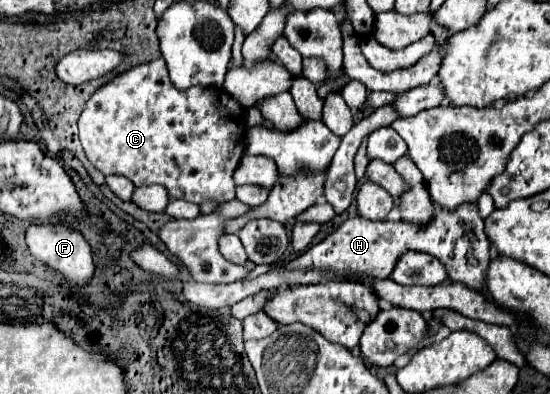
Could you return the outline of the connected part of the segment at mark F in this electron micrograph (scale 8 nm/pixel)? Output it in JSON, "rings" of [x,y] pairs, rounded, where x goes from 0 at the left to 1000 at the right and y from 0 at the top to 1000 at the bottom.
{"rings":[[[87,563],[87,569],[55,569],[47,584],[47,619],[51,635],[62,655],[73,665],[87,670],[91,680],[105,685],[116,695],[116,706],[138,726],[160,716],[171,695],[171,670],[167,670],[167,635],[156,604],[120,563]]]}

